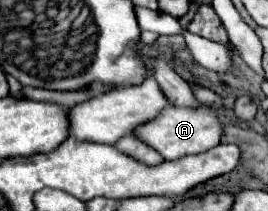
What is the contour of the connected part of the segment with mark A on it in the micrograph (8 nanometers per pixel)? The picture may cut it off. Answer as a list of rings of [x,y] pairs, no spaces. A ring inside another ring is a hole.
[[[168,105],[166,113],[158,117],[158,121],[150,121],[150,125],[142,125],[142,129],[134,131],[142,141],[146,141],[152,149],[156,149],[164,159],[180,159],[186,155],[196,155],[216,147],[224,135],[224,125],[218,119],[214,107],[176,107]]]

